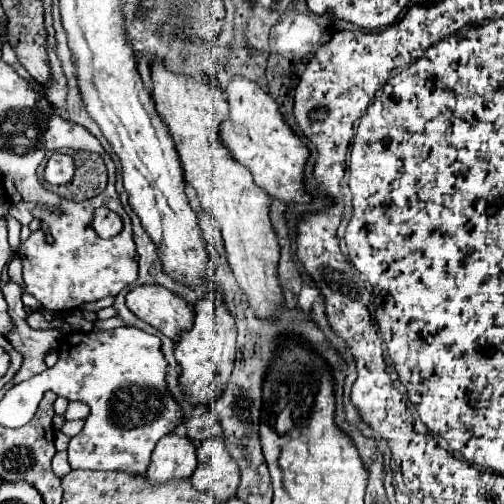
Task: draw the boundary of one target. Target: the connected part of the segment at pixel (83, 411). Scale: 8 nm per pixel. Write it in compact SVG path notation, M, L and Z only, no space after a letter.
M70 401L68 409L66 409L66 419L74 421L74 419L86 419L88 417L88 407L86 403L80 401Z

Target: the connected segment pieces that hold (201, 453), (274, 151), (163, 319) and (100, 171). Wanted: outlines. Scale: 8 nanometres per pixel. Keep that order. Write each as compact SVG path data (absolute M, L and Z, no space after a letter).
M206 439L198 445L198 467L190 483L198 491L212 491L214 501L230 501L236 495L240 475L238 465L228 455L222 439Z
M232 77L224 93L230 111L228 119L222 121L220 137L222 145L226 145L234 161L250 169L254 181L268 195L286 203L308 203L312 195L302 185L302 173L310 151L284 123L282 113L278 111L278 105L270 97L270 93L262 91L254 81L246 77Z
M158 285L134 287L126 295L126 305L138 319L156 327L174 343L180 341L180 335L190 329L194 319L184 299Z
M70 149L68 153L74 157L74 163L76 163L76 171L74 171L72 181L68 181L66 185L50 185L45 181L44 169L49 159L49 153L47 153L42 165L37 169L38 178L44 187L58 193L60 197L74 199L74 201L84 201L84 199L90 199L90 197L98 195L106 187L106 179L108 179L102 157L96 155L96 153L74 151L74 149Z

